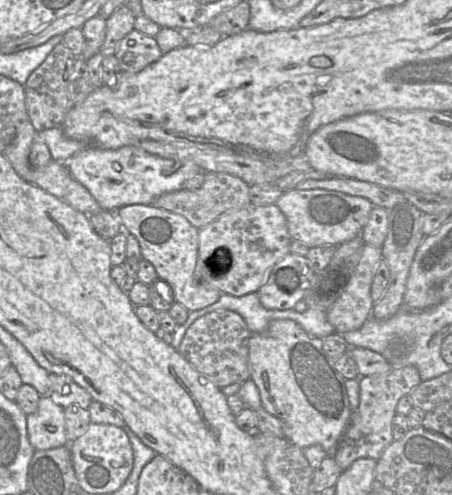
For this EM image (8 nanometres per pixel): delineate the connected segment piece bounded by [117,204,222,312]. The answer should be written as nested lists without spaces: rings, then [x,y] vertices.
[[[134,204],[117,210],[123,230],[135,236],[139,242],[143,260],[149,261],[159,279],[166,281],[174,290],[175,300],[189,312],[216,303],[222,293],[207,286],[195,276],[199,258],[199,229],[184,216],[151,205]]]

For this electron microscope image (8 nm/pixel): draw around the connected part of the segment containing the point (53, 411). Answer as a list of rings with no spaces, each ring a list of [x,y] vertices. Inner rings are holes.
[[[41,396],[38,408],[27,415],[28,438],[35,450],[48,450],[68,444],[64,408],[53,402],[50,396]]]

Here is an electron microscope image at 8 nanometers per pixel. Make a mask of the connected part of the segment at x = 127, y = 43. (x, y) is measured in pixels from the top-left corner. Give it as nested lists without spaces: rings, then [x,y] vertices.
[[[134,29],[119,42],[114,55],[124,74],[134,74],[157,61],[163,54],[155,37]]]

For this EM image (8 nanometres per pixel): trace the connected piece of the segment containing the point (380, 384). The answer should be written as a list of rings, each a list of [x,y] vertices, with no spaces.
[[[414,366],[392,368],[388,373],[360,377],[360,403],[351,414],[350,422],[333,456],[342,471],[360,458],[379,460],[383,451],[394,441],[393,419],[399,400],[408,395],[421,382]]]

